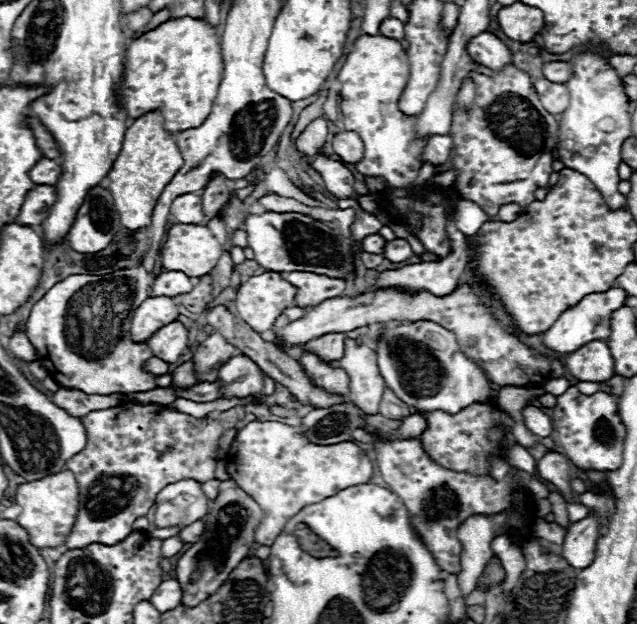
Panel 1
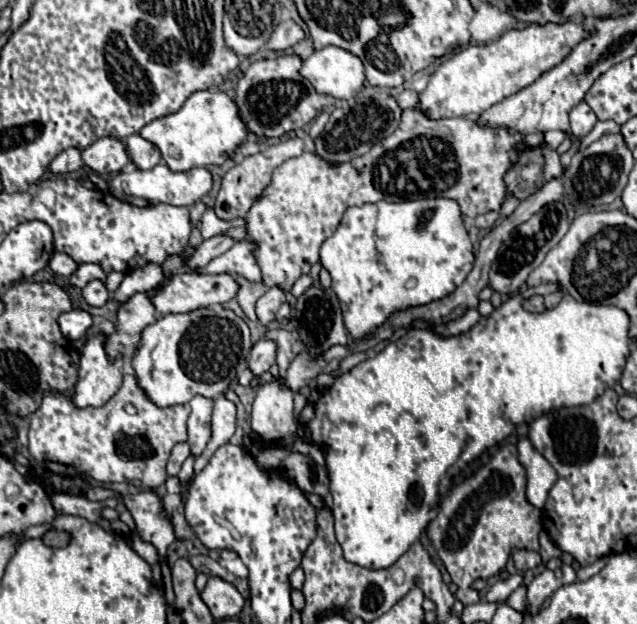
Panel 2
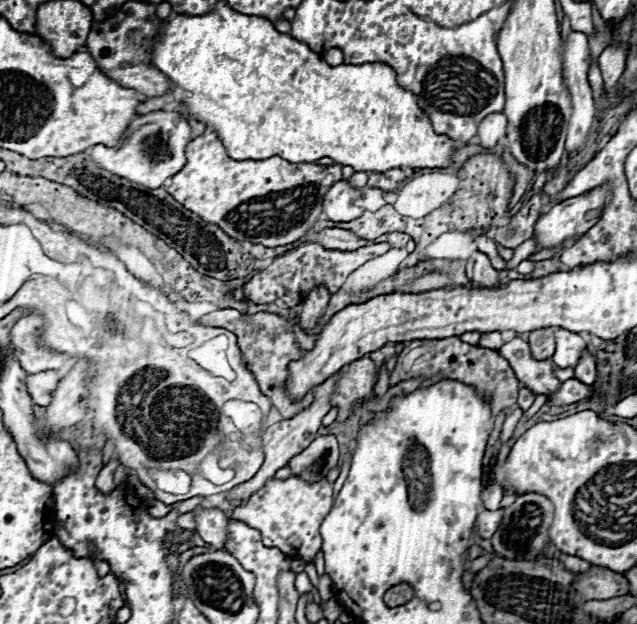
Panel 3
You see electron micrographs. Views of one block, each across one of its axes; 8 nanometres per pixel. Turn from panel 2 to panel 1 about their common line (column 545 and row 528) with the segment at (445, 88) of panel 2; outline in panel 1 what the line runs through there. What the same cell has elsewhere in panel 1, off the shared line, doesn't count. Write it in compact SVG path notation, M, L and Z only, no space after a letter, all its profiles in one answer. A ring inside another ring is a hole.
M70 470L46 476L44 480L34 480L18 486L16 504L22 506L22 514L16 522L30 534L30 542L36 548L56 548L62 546L68 534L74 528L78 508L80 508L80 490L74 474Z

